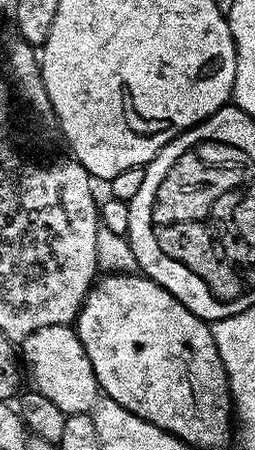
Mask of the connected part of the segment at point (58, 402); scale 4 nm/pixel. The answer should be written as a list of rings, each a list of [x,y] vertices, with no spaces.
[[[63,324],[42,326],[42,330],[34,330],[34,334],[22,341],[22,364],[26,369],[27,379],[28,376],[32,379],[31,387],[38,394],[50,398],[50,402],[54,402],[58,410],[73,416],[79,412],[91,413],[96,407],[101,395],[100,384],[96,380],[90,358],[86,358],[86,350],[75,327]]]

